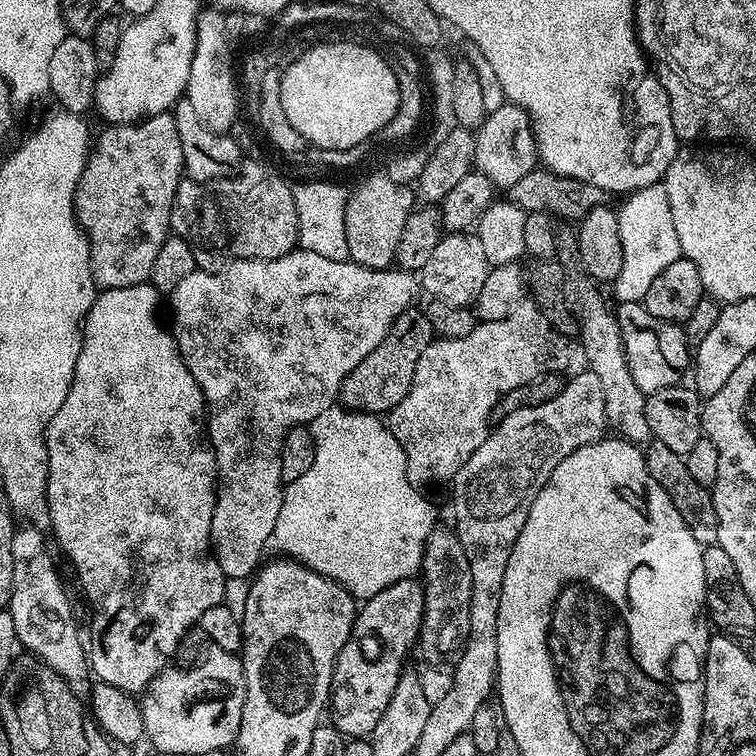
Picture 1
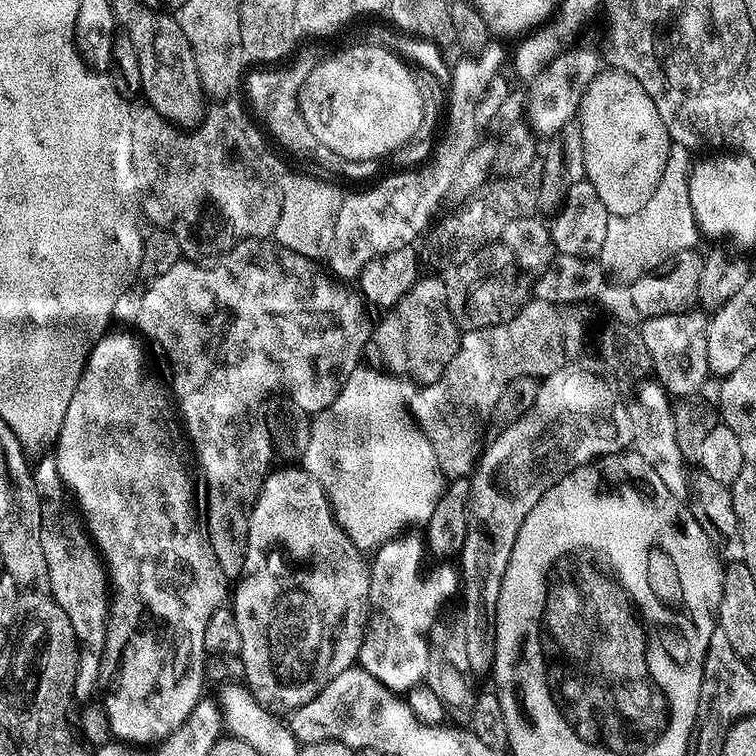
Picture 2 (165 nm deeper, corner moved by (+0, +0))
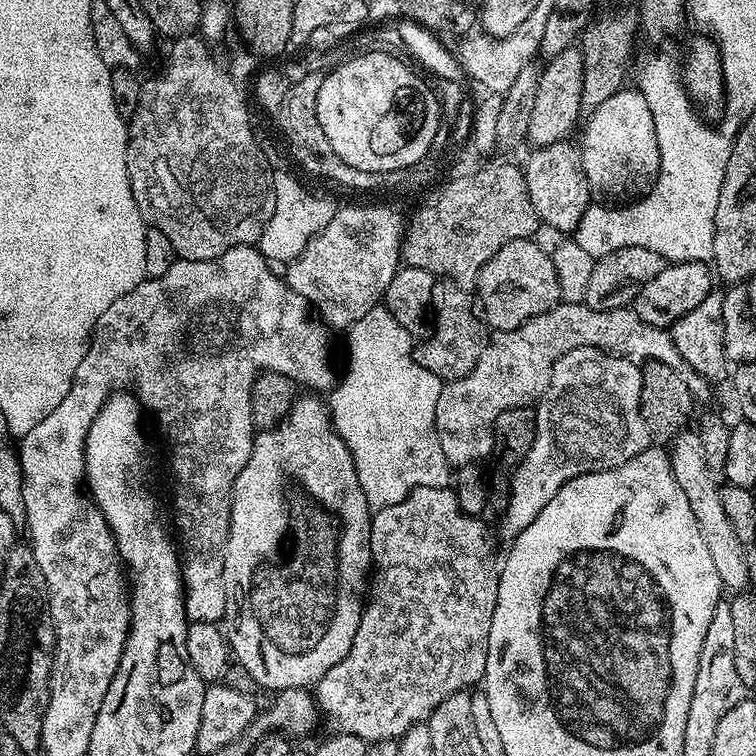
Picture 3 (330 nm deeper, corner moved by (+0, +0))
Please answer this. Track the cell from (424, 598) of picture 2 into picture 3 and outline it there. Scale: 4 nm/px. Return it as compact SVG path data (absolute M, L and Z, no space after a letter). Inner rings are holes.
M422 486L416 488L402 502L394 506L379 509L372 517L370 526L370 550L374 575L370 580L370 591L366 596L364 612L358 622L358 630L354 634L354 642L350 642L350 650L342 662L330 666L326 674L314 686L314 699L319 711L324 712L337 725L339 731L349 732L365 742L373 740L395 740L406 734L410 726L422 724L446 698L456 692L463 692L479 685L484 678L486 658L488 657L488 643L490 642L490 622L494 622L494 606L498 606L498 582L500 581L500 568L498 560L492 557L492 544L484 533L481 521L475 516L468 516L458 506L458 498L451 487L431 488Z

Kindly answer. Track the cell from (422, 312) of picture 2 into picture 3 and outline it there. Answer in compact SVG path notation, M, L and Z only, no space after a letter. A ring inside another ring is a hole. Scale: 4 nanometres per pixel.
M437 279L432 295L435 308L434 331L421 343L425 344L418 348L420 364L426 366L426 370L435 374L441 382L451 382L470 374L478 358L482 358L482 350L490 339L485 321L478 315L476 308L472 309L472 300L464 292L467 291L453 280Z

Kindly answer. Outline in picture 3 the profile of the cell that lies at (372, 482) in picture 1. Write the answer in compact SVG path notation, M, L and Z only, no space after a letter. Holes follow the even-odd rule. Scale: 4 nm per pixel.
M383 306L371 308L364 317L358 318L358 322L347 329L346 336L348 373L339 377L326 403L334 431L350 450L358 482L362 486L362 494L366 494L369 509L379 510L394 506L422 486L449 487L450 465L446 462L446 454L442 454L436 429L436 407L442 382L430 370L426 370L426 366L422 366L414 355L413 336Z

